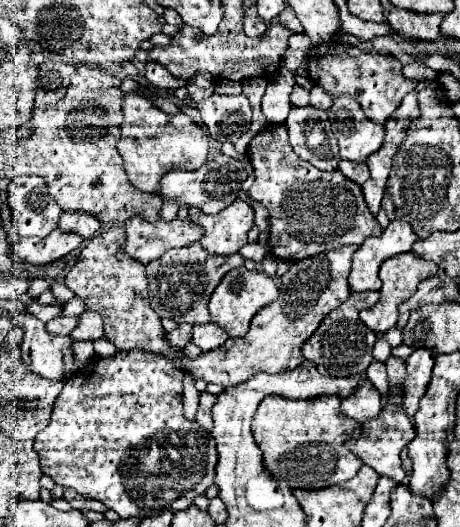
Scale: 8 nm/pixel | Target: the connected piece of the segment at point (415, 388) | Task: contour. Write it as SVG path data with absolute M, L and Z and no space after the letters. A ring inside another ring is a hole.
M416 348L408 356L408 392L404 398L404 408L412 422L414 422L414 412L418 408L420 394L426 392L426 386L430 382L436 354L438 354L436 348Z

